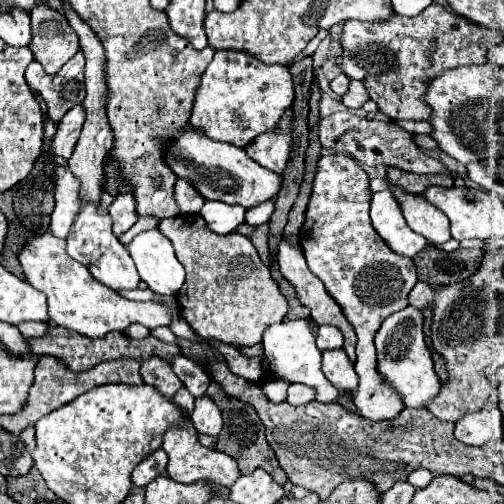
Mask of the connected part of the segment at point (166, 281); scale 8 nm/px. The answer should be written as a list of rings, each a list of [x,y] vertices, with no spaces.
[[[158,228],[140,232],[128,246],[128,254],[134,260],[140,278],[148,284],[154,294],[174,296],[184,284],[186,273],[170,252],[172,244]]]

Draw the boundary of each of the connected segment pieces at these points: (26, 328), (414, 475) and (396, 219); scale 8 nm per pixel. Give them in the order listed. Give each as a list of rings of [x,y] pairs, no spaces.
[[[26,322],[26,324],[18,324],[16,326],[22,336],[30,338],[30,336],[44,336],[44,332],[48,330],[48,324],[40,324],[40,322]]]
[[[418,468],[418,470],[414,470],[414,472],[408,474],[408,482],[412,486],[416,486],[416,488],[424,488],[430,480],[432,480],[432,474],[428,470],[424,470],[424,468]]]
[[[374,194],[370,220],[374,230],[382,236],[382,240],[398,254],[414,258],[428,242],[424,236],[416,234],[408,228],[400,206],[396,204],[392,194]]]

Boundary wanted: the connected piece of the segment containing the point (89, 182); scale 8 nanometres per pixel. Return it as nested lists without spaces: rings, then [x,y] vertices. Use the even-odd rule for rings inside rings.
[[[64,4],[64,12],[66,12],[70,26],[76,30],[76,34],[80,38],[80,50],[84,52],[84,58],[86,58],[86,80],[84,80],[86,98],[82,102],[84,112],[86,112],[86,122],[82,126],[82,134],[80,134],[80,140],[74,148],[74,154],[68,160],[68,168],[80,180],[82,200],[98,204],[100,194],[102,194],[102,186],[104,186],[104,164],[106,164],[108,152],[112,148],[112,128],[110,128],[108,118],[106,118],[106,94],[108,94],[108,90],[106,90],[106,80],[104,80],[104,48],[102,48],[100,40],[96,40],[96,34],[88,28],[88,24],[84,24],[76,16],[76,12],[72,12],[72,8],[68,8],[68,4]]]

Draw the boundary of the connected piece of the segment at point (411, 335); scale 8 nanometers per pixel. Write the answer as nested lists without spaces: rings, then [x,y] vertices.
[[[408,306],[388,316],[374,336],[374,346],[378,354],[378,372],[396,384],[408,408],[424,408],[424,404],[438,394],[440,378],[434,372],[434,362],[424,342],[424,316],[420,310]]]

